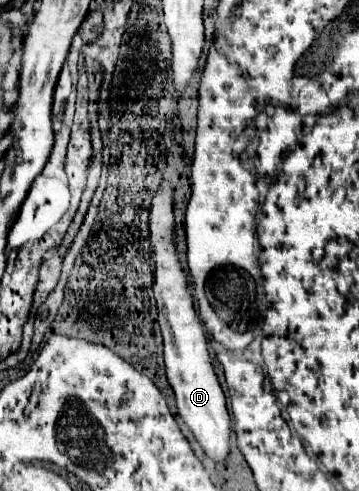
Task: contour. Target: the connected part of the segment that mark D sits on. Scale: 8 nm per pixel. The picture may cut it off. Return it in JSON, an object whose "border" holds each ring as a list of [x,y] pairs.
{"border":[[[167,182],[161,184],[161,190],[153,198],[151,206],[151,258],[155,266],[153,292],[159,310],[159,326],[163,334],[163,356],[167,380],[177,398],[177,410],[183,422],[193,432],[197,444],[203,452],[217,464],[227,464],[231,454],[231,418],[225,406],[225,394],[211,366],[207,352],[207,338],[203,326],[193,310],[193,298],[187,290],[187,276],[181,270],[181,264],[173,246],[173,200],[171,188]]]}

